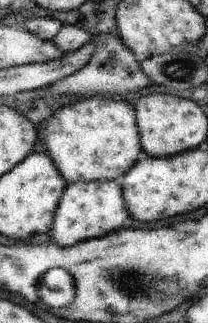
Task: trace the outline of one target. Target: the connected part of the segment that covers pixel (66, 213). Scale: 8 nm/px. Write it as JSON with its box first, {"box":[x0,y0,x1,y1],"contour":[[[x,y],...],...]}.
{"box":[48,181,130,247],"contour":[[[94,181],[69,184],[57,206],[48,240],[59,247],[69,247],[79,242],[100,238],[127,225],[130,213],[126,210],[120,181]]]}

